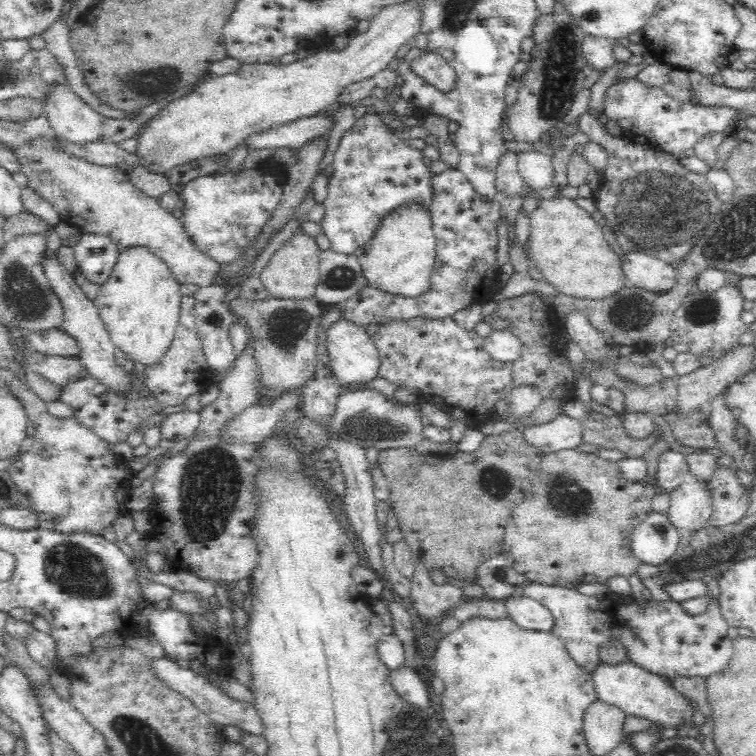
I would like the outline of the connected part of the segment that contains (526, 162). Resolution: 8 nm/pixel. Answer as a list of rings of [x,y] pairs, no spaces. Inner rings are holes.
[[[533,149],[518,153],[517,159],[518,171],[523,178],[523,184],[527,184],[530,189],[545,188],[547,190],[554,173],[552,157]]]

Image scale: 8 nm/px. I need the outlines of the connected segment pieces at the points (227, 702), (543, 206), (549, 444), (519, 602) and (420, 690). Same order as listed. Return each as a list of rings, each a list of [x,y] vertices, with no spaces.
[[[166,656],[154,659],[151,664],[153,664],[158,678],[169,684],[169,687],[176,692],[180,692],[182,696],[189,698],[200,712],[206,713],[219,727],[232,725],[243,728],[250,734],[262,735],[262,719],[258,718],[254,705],[228,697],[224,691],[208,681],[202,674],[196,673],[191,668],[178,666]]]
[[[560,196],[544,199],[529,216],[529,258],[542,273],[543,280],[557,292],[575,299],[599,301],[624,287],[621,257],[604,239],[600,225],[575,199]]]
[[[562,413],[546,424],[523,428],[525,442],[544,454],[576,449],[583,444],[582,434],[578,420]]]
[[[513,596],[505,602],[507,616],[522,628],[550,632],[555,620],[544,604],[527,596]]]
[[[404,664],[390,671],[391,683],[394,690],[404,699],[410,701],[414,707],[426,709],[430,698],[428,685],[418,675],[418,671]]]

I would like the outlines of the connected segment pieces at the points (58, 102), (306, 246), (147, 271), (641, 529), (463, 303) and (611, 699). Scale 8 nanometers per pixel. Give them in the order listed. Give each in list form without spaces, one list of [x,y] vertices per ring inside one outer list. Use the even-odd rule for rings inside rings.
[[[54,87],[52,89],[53,94],[45,100],[43,112],[48,117],[52,128],[56,131],[57,138],[67,143],[76,144],[80,147],[97,142],[118,144],[118,142],[135,137],[138,126],[143,122],[142,115],[134,116],[131,119],[106,117],[86,105],[71,87]]]
[[[293,234],[279,250],[276,250],[265,268],[260,280],[265,286],[269,297],[300,300],[313,296],[320,280],[319,254],[320,248],[316,240],[308,234]]]
[[[134,247],[120,250],[117,264],[112,269],[110,278],[100,286],[97,297],[92,300],[98,314],[105,324],[114,347],[125,352],[124,360],[143,364],[145,369],[153,369],[162,364],[173,343],[181,313],[181,284],[176,281],[172,271],[162,259],[150,254],[146,247]]]
[[[653,511],[631,534],[633,553],[644,563],[662,564],[674,556],[679,543],[676,527],[668,515]]]
[[[456,168],[432,174],[430,186],[429,209],[436,237],[430,288],[420,296],[396,296],[367,284],[342,302],[343,317],[350,323],[364,328],[370,324],[380,327],[414,317],[445,319],[473,304],[486,309],[491,307],[491,298],[504,282],[506,273],[496,263],[497,224],[503,216],[500,203],[489,196],[482,196],[466,175]]]
[[[628,660],[620,664],[600,663],[591,673],[598,698],[620,708],[626,716],[640,716],[658,726],[678,728],[685,719],[690,719],[696,712],[696,707],[691,705],[689,698],[676,691],[663,676],[648,672]]]

